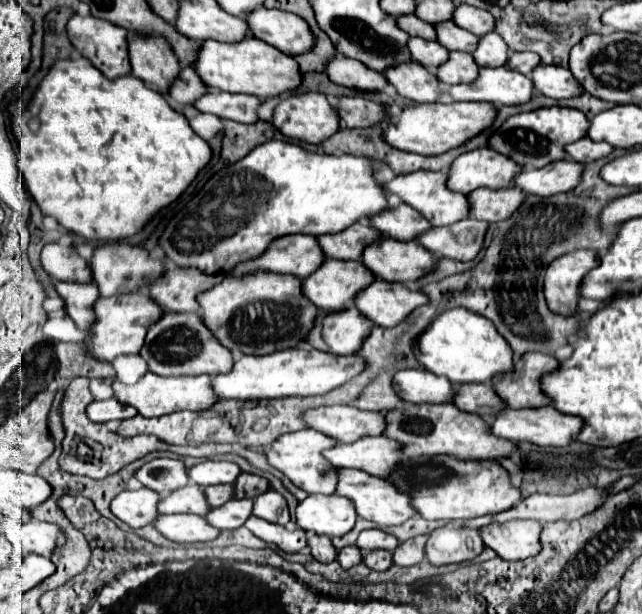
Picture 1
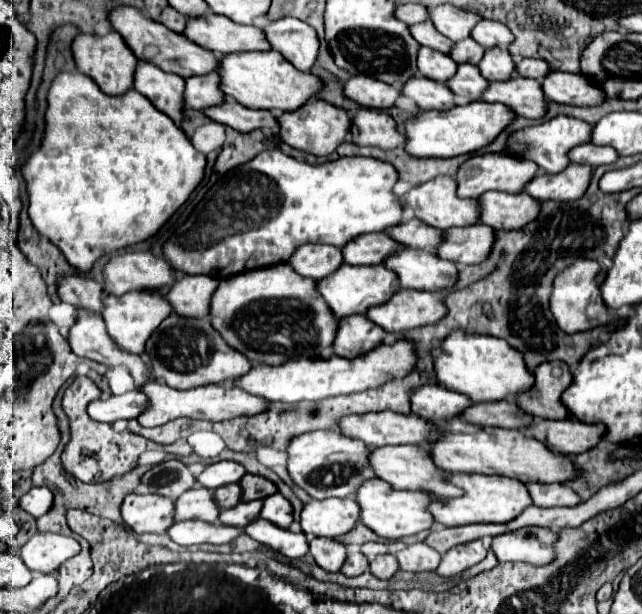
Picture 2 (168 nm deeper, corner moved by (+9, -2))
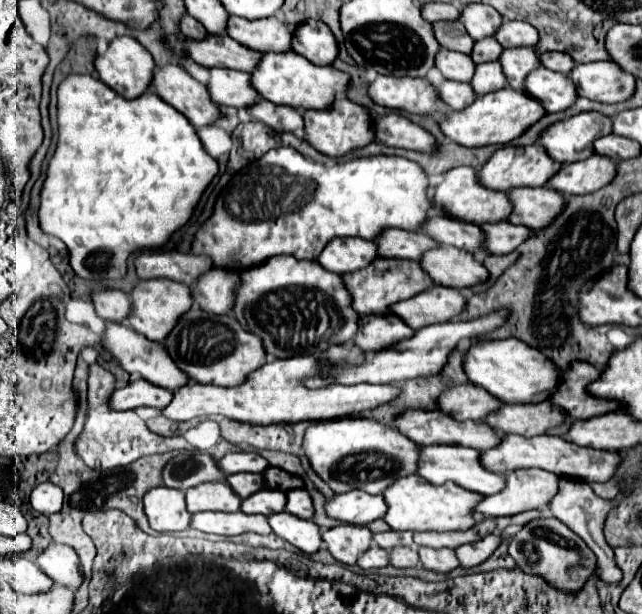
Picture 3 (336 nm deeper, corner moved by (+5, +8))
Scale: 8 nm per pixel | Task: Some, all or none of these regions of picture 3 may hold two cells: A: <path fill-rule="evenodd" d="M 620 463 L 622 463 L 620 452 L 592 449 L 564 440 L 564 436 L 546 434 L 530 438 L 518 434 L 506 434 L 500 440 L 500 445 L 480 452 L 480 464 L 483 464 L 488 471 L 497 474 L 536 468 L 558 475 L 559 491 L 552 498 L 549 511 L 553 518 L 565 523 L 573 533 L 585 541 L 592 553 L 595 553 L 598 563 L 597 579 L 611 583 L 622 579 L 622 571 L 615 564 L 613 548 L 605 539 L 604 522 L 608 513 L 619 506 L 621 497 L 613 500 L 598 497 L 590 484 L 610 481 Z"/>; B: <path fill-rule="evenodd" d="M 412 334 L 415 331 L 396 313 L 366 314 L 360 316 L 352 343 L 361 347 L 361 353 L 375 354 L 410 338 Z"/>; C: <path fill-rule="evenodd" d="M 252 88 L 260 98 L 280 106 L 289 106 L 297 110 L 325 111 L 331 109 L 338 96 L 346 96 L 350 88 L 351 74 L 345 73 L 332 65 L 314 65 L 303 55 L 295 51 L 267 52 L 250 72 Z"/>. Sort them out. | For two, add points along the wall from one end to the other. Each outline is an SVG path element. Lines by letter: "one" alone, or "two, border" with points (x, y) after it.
A: two, border (559, 478), (566, 476), (590, 483)
B: one
C: one

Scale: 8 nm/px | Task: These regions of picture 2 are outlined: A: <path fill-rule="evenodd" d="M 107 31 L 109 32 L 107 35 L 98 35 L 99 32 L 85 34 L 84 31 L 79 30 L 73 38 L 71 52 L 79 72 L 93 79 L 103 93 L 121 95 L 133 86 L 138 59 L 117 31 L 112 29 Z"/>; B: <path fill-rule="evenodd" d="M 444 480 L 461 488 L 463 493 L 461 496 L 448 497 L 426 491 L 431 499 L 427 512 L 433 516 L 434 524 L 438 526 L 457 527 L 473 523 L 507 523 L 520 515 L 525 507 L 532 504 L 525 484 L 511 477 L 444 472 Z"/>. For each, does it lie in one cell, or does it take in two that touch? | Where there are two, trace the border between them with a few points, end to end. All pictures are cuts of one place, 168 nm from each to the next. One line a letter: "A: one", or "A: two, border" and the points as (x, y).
A: one
B: one

